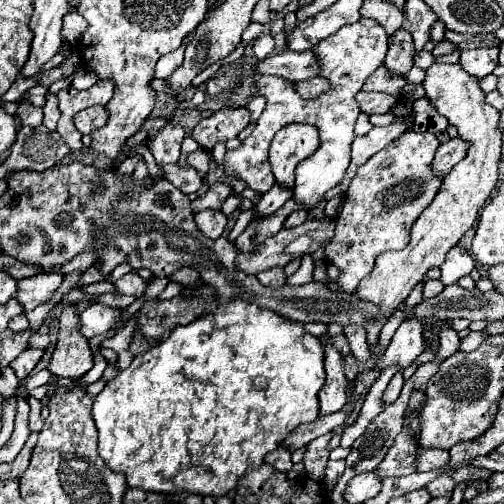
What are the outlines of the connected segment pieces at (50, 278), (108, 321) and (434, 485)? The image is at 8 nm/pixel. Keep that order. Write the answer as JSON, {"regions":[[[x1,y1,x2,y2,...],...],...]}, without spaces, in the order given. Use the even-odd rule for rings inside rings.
{"regions":[[[52,271,52,273,38,273,34,277,28,277,28,279,20,279,18,281,18,291,16,291,16,299,22,303,22,307,26,311,46,303,54,293,56,289,60,287,62,283,62,275]],[[94,303,80,314,81,332,92,339,96,335,102,335,110,331,116,325,120,311,114,307,106,307,102,303]],[[442,475,442,477,436,477,432,483,428,483,428,485,426,485,426,491,428,491,432,497,440,497,440,495,450,493,454,487,456,487,456,483,454,483,448,475]]]}

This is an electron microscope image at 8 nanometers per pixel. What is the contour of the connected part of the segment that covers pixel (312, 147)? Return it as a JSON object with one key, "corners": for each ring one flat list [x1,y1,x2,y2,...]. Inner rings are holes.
{"corners":[[294,123,274,135,270,145,270,165,276,183,282,187,294,187,294,169,300,161,310,157,320,145,316,127]]}

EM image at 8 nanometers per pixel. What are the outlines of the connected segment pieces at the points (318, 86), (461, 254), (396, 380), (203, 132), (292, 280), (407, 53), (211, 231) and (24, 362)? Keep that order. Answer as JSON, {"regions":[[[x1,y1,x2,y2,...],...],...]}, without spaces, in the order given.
{"regions":[[[312,77,312,79,300,81,294,87,296,87,296,93,302,99,310,99,310,97,320,95,320,91,328,91,328,83,324,83,324,79,320,79,320,77]],[[454,245,448,253,446,253,446,259,444,263,440,265,440,271,442,271,442,277,440,281,444,285,452,285,456,283,460,277,464,275,470,275,470,271,474,269,474,257,470,255,470,251,464,249,464,245]],[[396,373,396,375,392,377,392,381,388,383,388,387,386,387,386,391,384,391,384,399,382,399,382,401,384,401,386,405,390,405,390,403,400,395,402,385,404,385,404,379,402,379,400,373]],[[220,109,216,111,210,119,202,119,196,127,192,137,200,143,200,147,204,147,206,151,210,151,216,141,228,141,234,139,250,121,250,113,248,109]],[[308,258,308,260,310,260,309,262,306,261,306,259,302,259,301,261,301,265,298,269,298,271,287,278,287,284,289,285,302,285,302,284,305,284,305,283,308,283,310,281,310,279,312,279,312,277,309,277,309,276,312,276,311,275,311,269,312,269,312,272,313,272,313,266,312,266,312,258]],[[400,29,396,33,396,39,392,39,392,47,386,53,384,67,390,71,390,75,406,79,408,71,414,67,414,41,412,35,406,29]],[[202,211,202,213,194,215,194,223,208,239,218,239,226,229,228,219,220,211,218,213,216,211]],[[26,349,26,351,22,351,12,363,10,363,10,367,14,369,14,373,16,373,16,377,18,379,26,379,28,375,30,375,30,371,36,367,36,363,40,361,40,357,42,357,42,349]]]}

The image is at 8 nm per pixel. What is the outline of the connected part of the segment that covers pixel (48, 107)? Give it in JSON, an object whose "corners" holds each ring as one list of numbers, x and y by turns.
{"corners":[[49,91,45,93,45,98,46,104,43,108,43,125,45,125,50,131,55,131,61,116,58,108,58,99,55,94,52,94]]}

